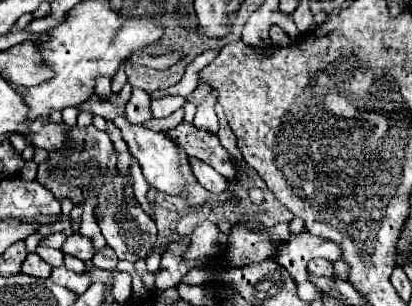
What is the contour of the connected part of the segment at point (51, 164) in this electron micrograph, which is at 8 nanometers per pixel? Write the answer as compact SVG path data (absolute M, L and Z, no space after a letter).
M94 125L90 127L70 127L68 137L72 137L80 149L68 151L68 153L50 153L48 161L38 165L38 177L36 181L42 183L52 191L56 199L72 199L74 203L82 203L88 193L98 197L98 207L100 207L100 219L98 225L102 229L102 235L106 243L116 251L118 259L126 261L138 261L148 255L148 251L156 243L156 225L154 221L142 211L142 207L134 201L126 201L124 197L124 181L128 179L122 177L116 169L116 149L108 137L106 131L96 129Z

